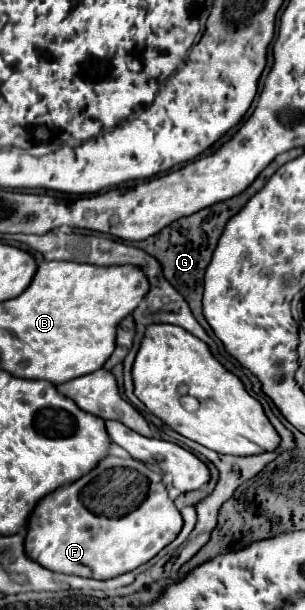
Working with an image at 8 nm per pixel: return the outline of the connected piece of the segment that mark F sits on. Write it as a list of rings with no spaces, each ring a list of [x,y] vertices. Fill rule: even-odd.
[[[107,456],[95,466],[95,470],[77,482],[51,492],[37,504],[27,524],[25,552],[31,556],[31,560],[43,564],[51,572],[105,580],[135,570],[137,566],[151,560],[159,550],[177,538],[181,528],[183,518],[173,500],[167,496],[163,476],[157,470],[151,470],[139,460]]]

